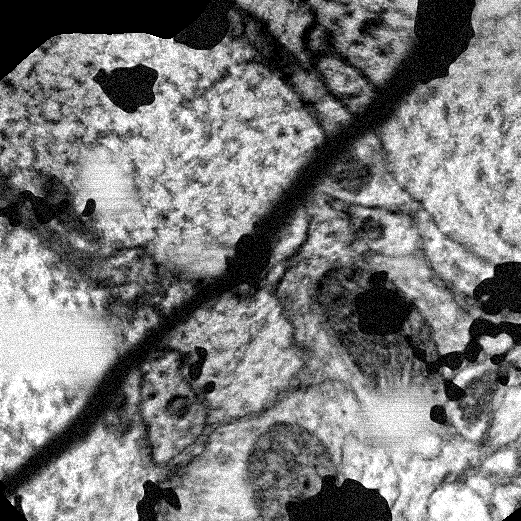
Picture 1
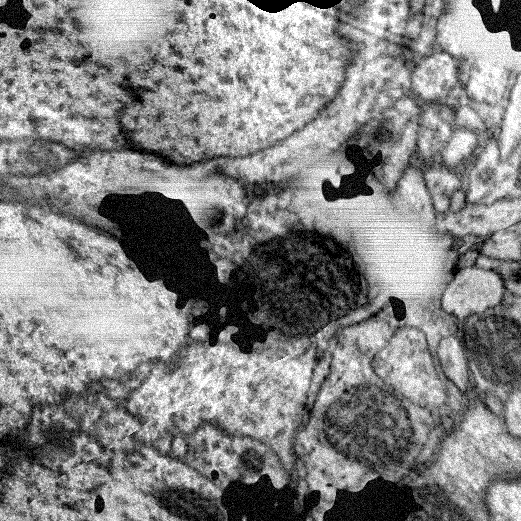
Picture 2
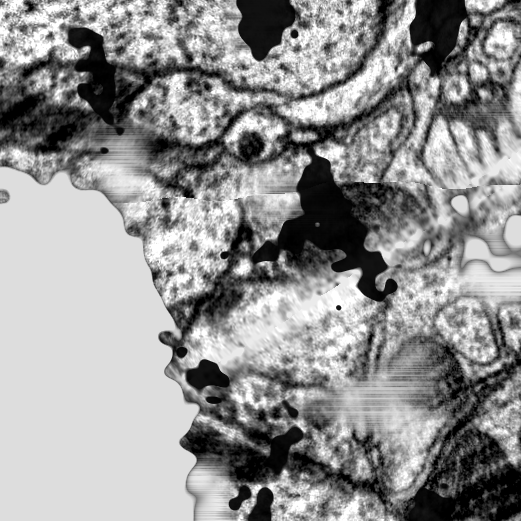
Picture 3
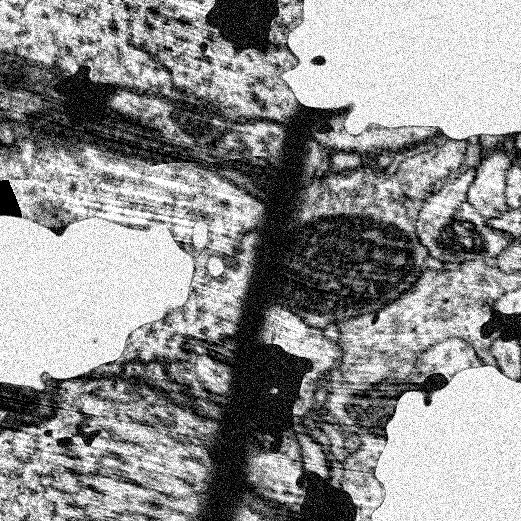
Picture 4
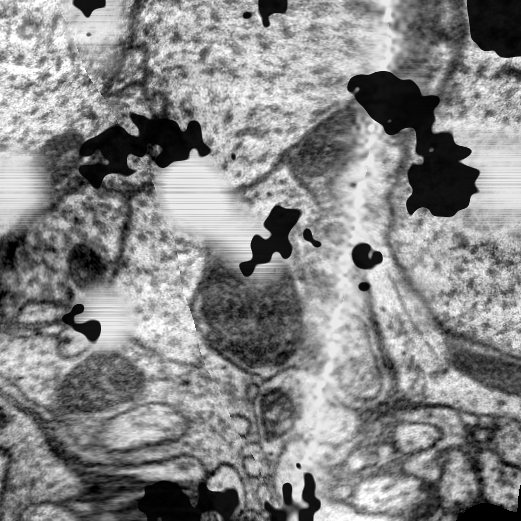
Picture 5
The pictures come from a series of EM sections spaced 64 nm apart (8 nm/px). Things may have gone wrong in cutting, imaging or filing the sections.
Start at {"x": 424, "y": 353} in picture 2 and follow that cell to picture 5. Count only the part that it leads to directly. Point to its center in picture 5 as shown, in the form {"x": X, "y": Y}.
{"x": 157, "y": 423}

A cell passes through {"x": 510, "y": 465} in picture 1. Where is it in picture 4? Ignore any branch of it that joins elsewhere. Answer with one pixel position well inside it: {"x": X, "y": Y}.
{"x": 517, "y": 256}

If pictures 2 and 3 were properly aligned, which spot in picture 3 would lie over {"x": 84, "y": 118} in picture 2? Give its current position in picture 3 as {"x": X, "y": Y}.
{"x": 145, "y": 37}

